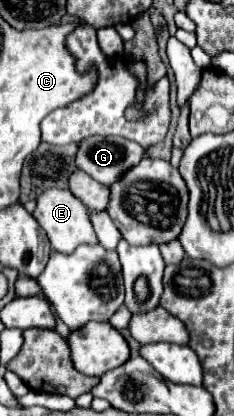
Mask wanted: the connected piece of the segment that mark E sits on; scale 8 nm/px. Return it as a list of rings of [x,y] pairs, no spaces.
[[[48,188],[36,198],[36,210],[32,216],[38,220],[38,224],[46,230],[48,240],[52,244],[52,250],[56,252],[72,252],[78,244],[96,244],[96,234],[94,228],[88,220],[88,208],[70,192],[62,188]]]

